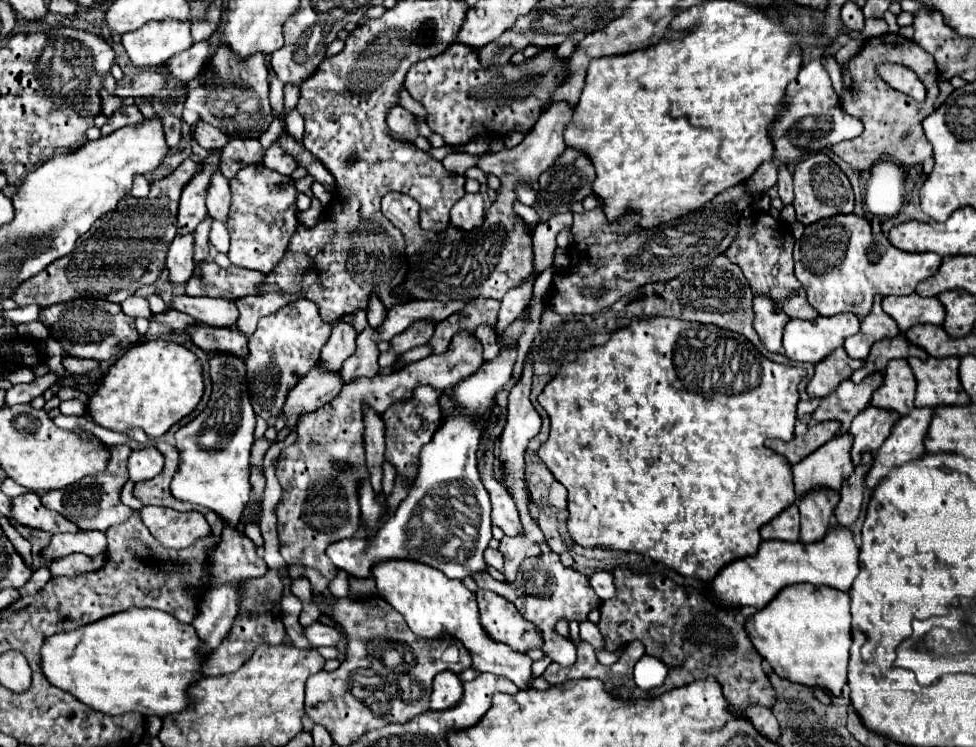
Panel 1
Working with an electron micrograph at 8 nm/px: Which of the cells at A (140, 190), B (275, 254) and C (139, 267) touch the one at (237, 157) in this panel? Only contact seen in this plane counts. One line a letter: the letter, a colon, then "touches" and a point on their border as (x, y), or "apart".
A: apart
B: touches (244, 167)
C: apart

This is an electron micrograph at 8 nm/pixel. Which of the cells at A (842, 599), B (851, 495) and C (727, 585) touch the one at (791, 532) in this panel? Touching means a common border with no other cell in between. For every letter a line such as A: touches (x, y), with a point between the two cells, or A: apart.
A: apart
B: apart
C: touches (781, 540)

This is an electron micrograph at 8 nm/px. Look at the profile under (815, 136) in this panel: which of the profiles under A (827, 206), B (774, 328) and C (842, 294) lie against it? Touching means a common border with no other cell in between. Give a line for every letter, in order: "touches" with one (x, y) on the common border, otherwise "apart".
A: touches (810, 155)
B: apart
C: apart

